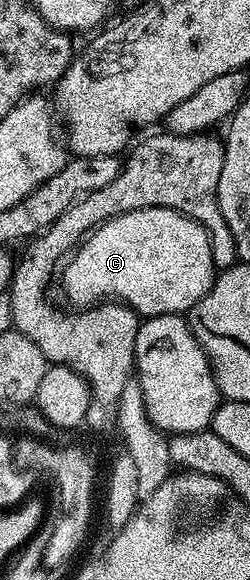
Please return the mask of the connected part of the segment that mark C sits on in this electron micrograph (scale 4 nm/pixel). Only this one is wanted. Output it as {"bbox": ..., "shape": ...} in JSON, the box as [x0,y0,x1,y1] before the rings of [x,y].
{"bbox":[60,208,215,318],"shape":[[[141,208],[105,220],[74,249],[60,270],[62,286],[72,303],[81,305],[95,298],[113,298],[117,303],[127,304],[142,318],[189,313],[190,309],[198,305],[200,298],[208,294],[214,285],[215,275],[210,236],[204,226],[171,208]]]}

